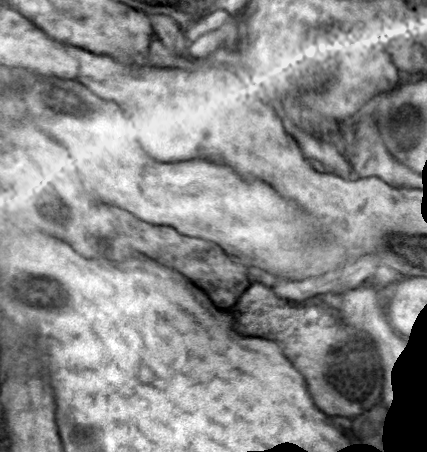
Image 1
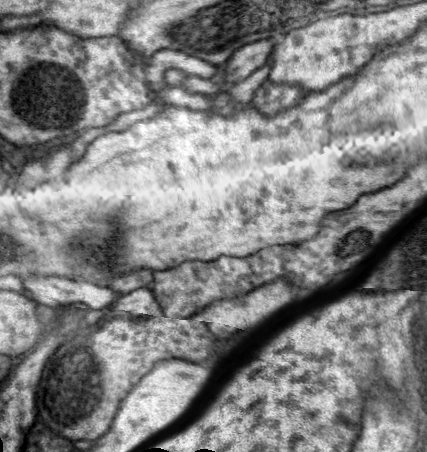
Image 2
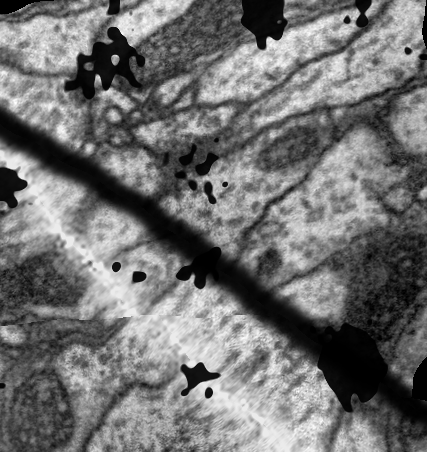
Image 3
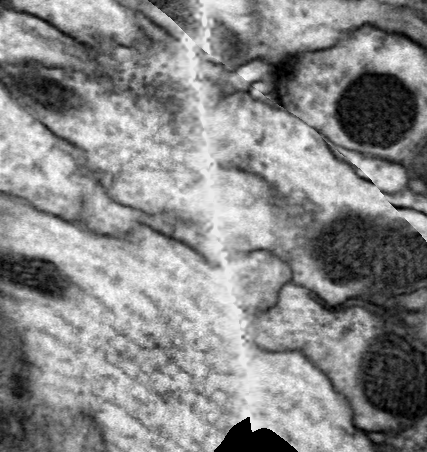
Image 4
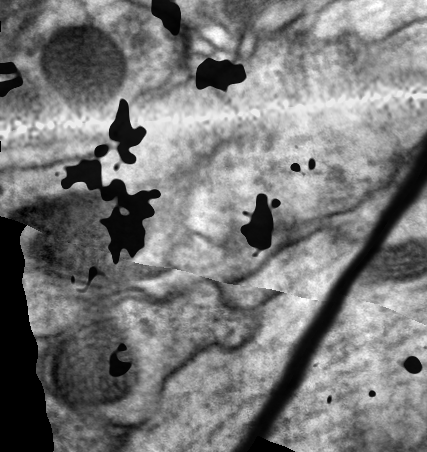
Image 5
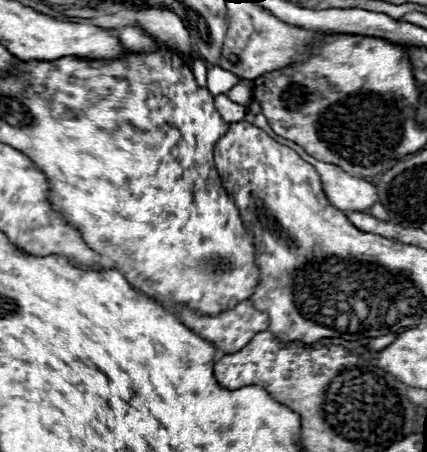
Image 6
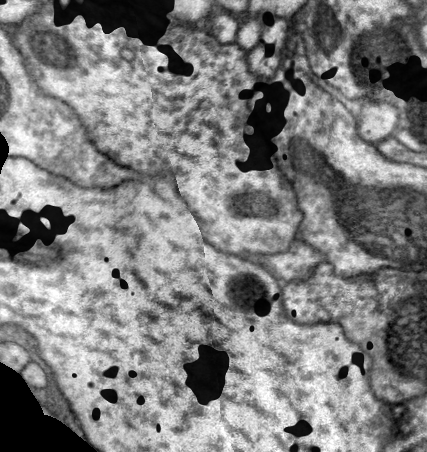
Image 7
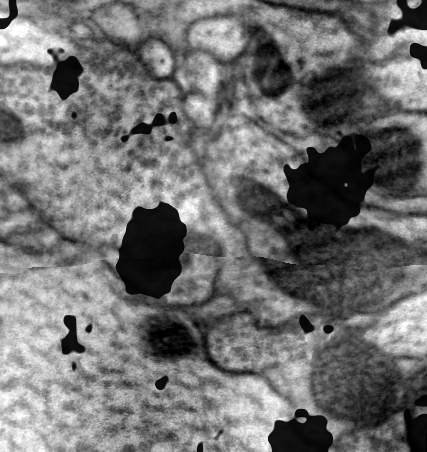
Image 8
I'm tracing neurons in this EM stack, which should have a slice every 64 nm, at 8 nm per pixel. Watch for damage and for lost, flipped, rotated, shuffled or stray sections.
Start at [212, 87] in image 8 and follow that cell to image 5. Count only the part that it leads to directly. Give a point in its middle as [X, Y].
[196, 45]

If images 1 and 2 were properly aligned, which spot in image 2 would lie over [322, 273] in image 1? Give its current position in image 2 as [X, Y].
[73, 280]

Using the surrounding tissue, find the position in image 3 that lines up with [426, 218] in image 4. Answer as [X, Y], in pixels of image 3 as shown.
[3, 218]

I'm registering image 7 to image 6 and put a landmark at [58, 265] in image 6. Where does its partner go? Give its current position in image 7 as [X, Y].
[119, 197]

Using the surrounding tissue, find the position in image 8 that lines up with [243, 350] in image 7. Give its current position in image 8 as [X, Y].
[169, 391]

